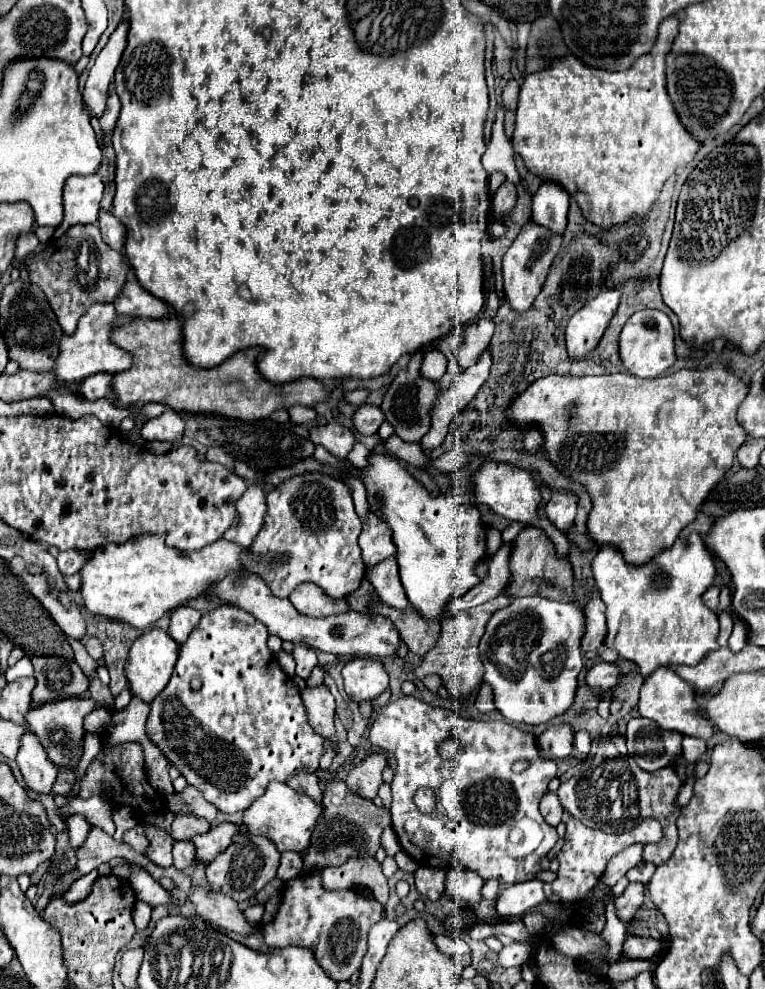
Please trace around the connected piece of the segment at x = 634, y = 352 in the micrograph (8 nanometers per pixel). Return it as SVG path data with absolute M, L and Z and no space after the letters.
M643 309L643 311L633 313L621 331L619 353L621 353L623 365L635 377L659 377L659 375L663 375L677 361L675 331L673 331L671 319L663 311L655 311L655 309Z

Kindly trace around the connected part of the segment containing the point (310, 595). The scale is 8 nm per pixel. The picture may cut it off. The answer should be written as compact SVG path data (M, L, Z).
M311 583L297 587L297 591L289 595L289 601L299 613L307 617L331 617L351 611L347 599L331 599L329 595L325 595L325 591Z

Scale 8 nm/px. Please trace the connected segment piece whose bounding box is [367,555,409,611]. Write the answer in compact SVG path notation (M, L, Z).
M391 555L391 557L383 559L381 563L377 563L375 567L371 567L367 571L367 579L377 589L377 595L383 605L399 609L399 611L409 609L409 601L407 601L405 589L399 579L399 567L397 567L395 555Z

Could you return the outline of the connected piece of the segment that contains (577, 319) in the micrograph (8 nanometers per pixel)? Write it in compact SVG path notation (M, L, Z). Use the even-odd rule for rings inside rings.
M609 289L601 291L593 301L581 307L567 325L565 341L571 359L587 357L603 337L613 313L621 301L621 291Z

